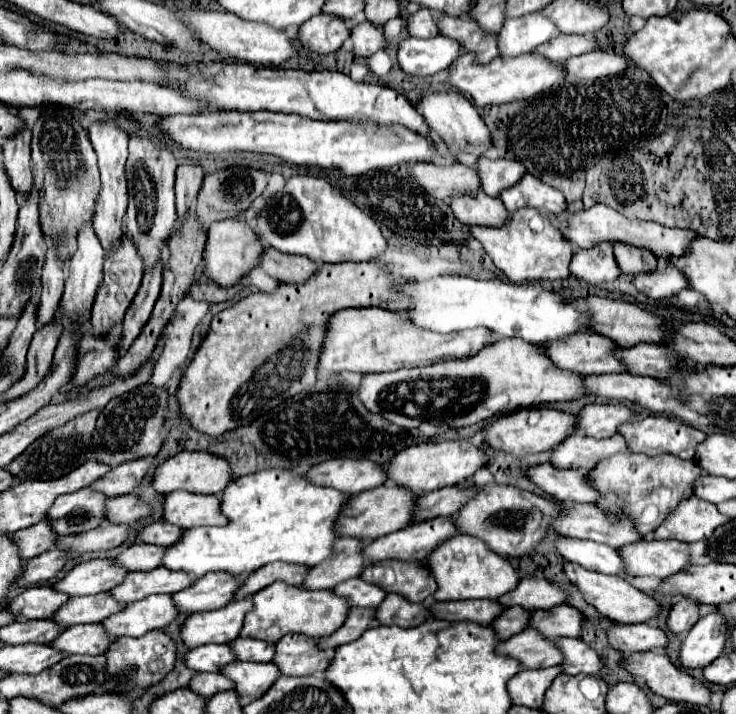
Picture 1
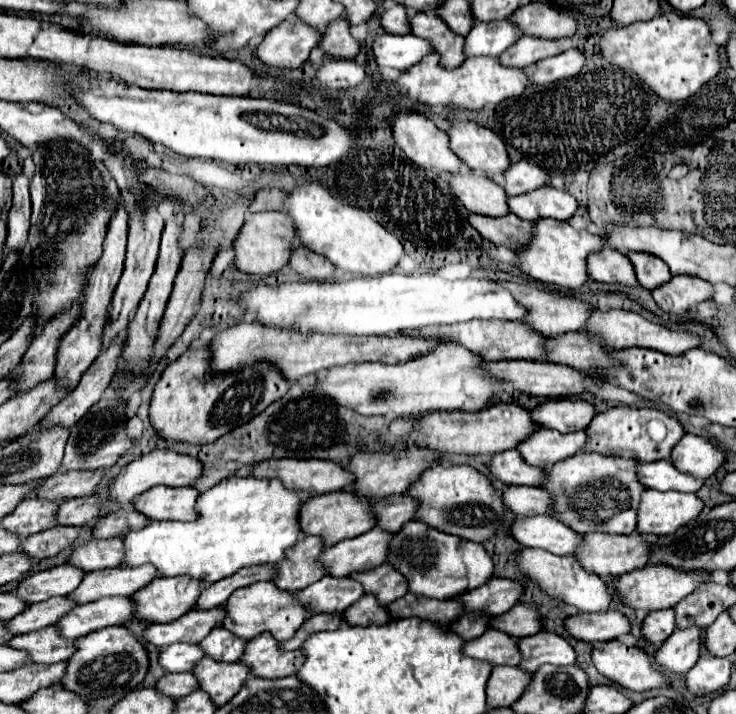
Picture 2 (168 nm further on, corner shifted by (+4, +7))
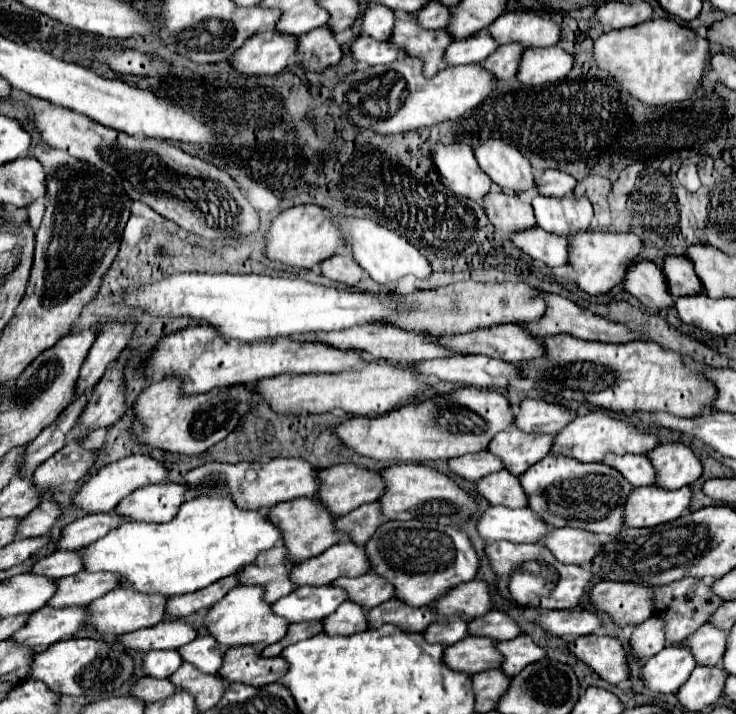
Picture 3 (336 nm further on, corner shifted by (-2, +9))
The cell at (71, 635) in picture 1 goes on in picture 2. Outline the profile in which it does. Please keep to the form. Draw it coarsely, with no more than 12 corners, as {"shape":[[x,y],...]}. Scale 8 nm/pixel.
{"shape":[[59,628],[19,634],[15,648],[25,648],[33,662],[69,660],[75,640]]}

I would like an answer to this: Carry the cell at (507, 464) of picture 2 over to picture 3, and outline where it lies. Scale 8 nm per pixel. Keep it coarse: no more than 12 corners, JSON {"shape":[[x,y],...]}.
{"shape":[[491,452],[447,460],[449,472],[479,480],[503,470]]}

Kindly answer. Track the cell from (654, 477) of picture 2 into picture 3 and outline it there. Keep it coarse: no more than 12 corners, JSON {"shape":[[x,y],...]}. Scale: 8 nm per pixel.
{"shape":[[607,454],[601,462],[635,488],[653,484],[655,470],[643,454]]}

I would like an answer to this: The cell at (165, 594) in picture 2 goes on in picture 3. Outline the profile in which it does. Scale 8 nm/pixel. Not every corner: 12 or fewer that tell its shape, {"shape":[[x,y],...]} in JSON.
{"shape":[[119,586],[87,606],[85,628],[127,634],[165,620],[159,594]]}

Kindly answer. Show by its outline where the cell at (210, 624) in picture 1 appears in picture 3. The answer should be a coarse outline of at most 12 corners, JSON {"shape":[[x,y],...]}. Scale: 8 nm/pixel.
{"shape":[[163,620],[119,636],[127,650],[175,650],[197,632],[183,620]]}

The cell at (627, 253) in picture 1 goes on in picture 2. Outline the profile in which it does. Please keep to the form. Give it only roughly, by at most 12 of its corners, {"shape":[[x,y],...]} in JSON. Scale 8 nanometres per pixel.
{"shape":[[629,252],[637,282],[653,290],[671,278],[661,258]]}

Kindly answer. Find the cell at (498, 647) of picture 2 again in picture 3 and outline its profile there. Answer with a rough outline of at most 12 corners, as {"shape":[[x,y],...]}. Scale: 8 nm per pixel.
{"shape":[[467,636],[443,652],[455,672],[499,668],[495,640]]}

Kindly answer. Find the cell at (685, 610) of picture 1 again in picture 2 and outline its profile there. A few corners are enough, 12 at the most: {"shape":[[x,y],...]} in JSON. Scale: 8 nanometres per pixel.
{"shape":[[673,608],[649,612],[643,636],[655,646],[673,634]]}

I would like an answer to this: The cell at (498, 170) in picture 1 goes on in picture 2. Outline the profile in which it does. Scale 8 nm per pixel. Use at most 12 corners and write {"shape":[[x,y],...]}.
{"shape":[[527,160],[511,164],[503,190],[525,194],[547,184],[539,166]]}

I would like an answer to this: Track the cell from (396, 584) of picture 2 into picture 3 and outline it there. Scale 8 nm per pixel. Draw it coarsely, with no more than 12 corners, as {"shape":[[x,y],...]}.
{"shape":[[371,572],[337,578],[347,600],[371,610],[393,598],[393,586]]}

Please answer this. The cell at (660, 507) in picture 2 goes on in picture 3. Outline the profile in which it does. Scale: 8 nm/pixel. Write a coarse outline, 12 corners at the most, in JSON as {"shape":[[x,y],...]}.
{"shape":[[635,488],[623,510],[631,528],[679,518],[691,490]]}

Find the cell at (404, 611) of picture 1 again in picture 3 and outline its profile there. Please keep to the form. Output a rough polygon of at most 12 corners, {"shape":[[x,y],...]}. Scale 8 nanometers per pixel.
{"shape":[[349,600],[323,618],[323,634],[351,636],[369,626]]}

